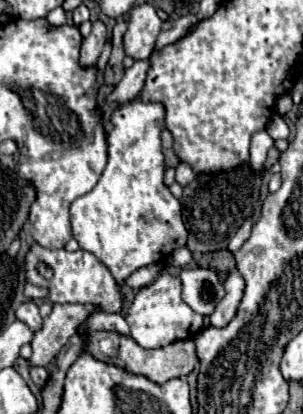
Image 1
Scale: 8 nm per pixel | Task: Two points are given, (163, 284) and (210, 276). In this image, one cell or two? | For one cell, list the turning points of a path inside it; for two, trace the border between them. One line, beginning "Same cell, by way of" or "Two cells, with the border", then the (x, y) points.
Two cells, with the border (176, 274), (181, 281), (182, 299), (194, 311), (196, 311), (196, 313), (199, 313), (203, 316)

